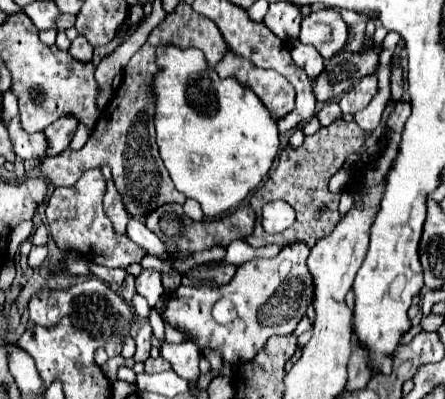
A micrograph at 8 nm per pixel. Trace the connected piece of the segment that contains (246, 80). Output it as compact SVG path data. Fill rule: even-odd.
M229 51L225 59L215 65L215 71L221 79L235 77L243 87L251 89L271 111L275 121L285 117L295 107L295 89L285 77L275 71L253 67L245 57L235 55L233 51Z

